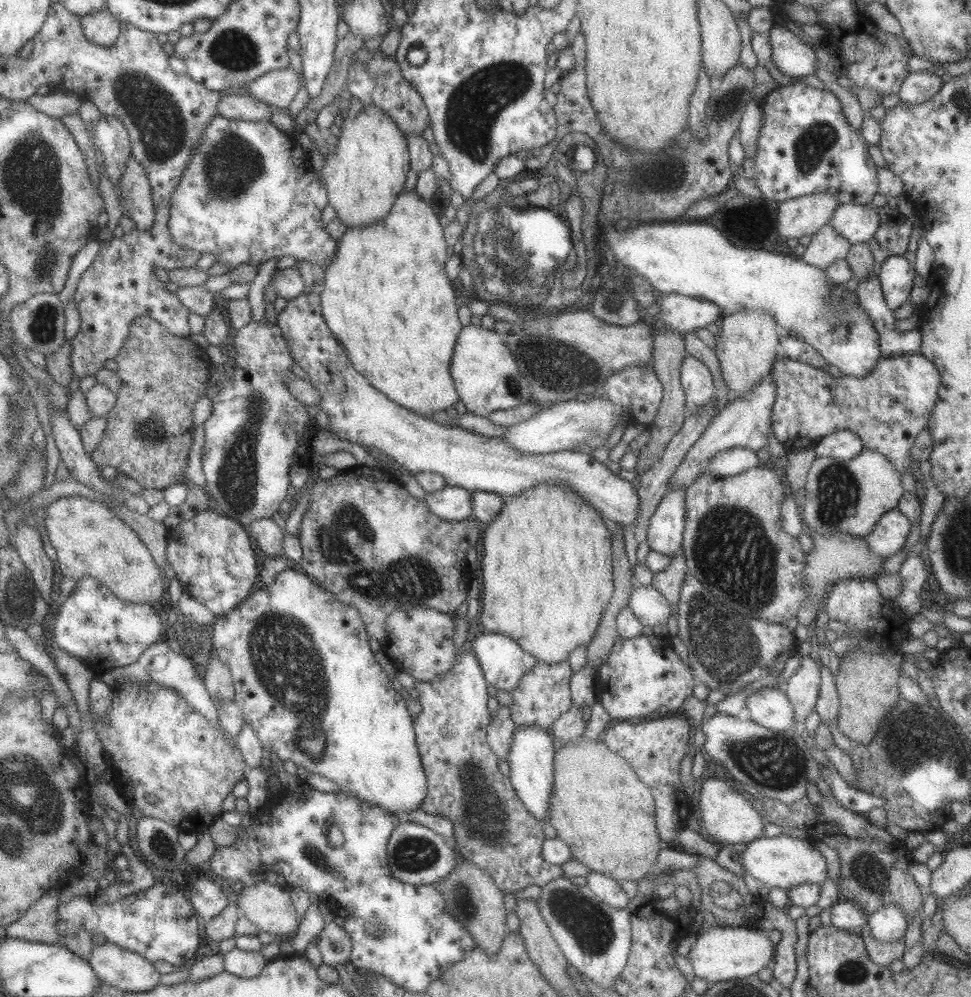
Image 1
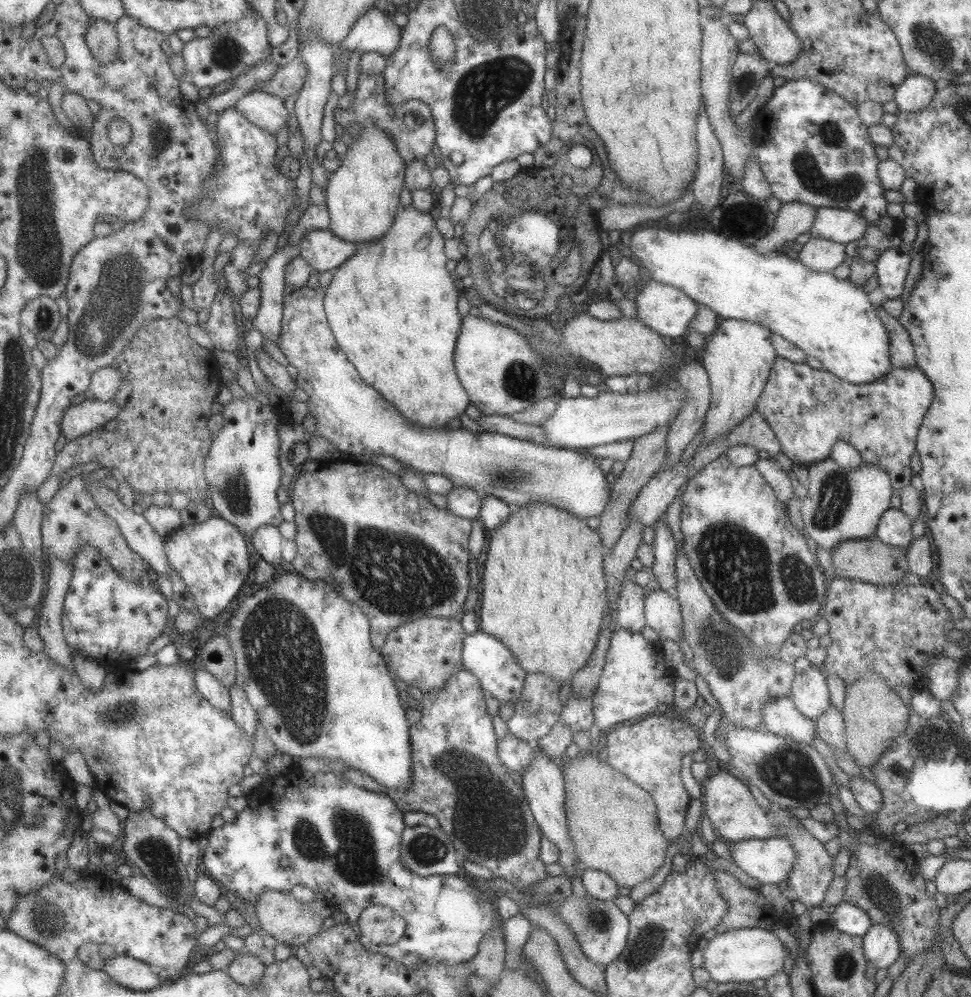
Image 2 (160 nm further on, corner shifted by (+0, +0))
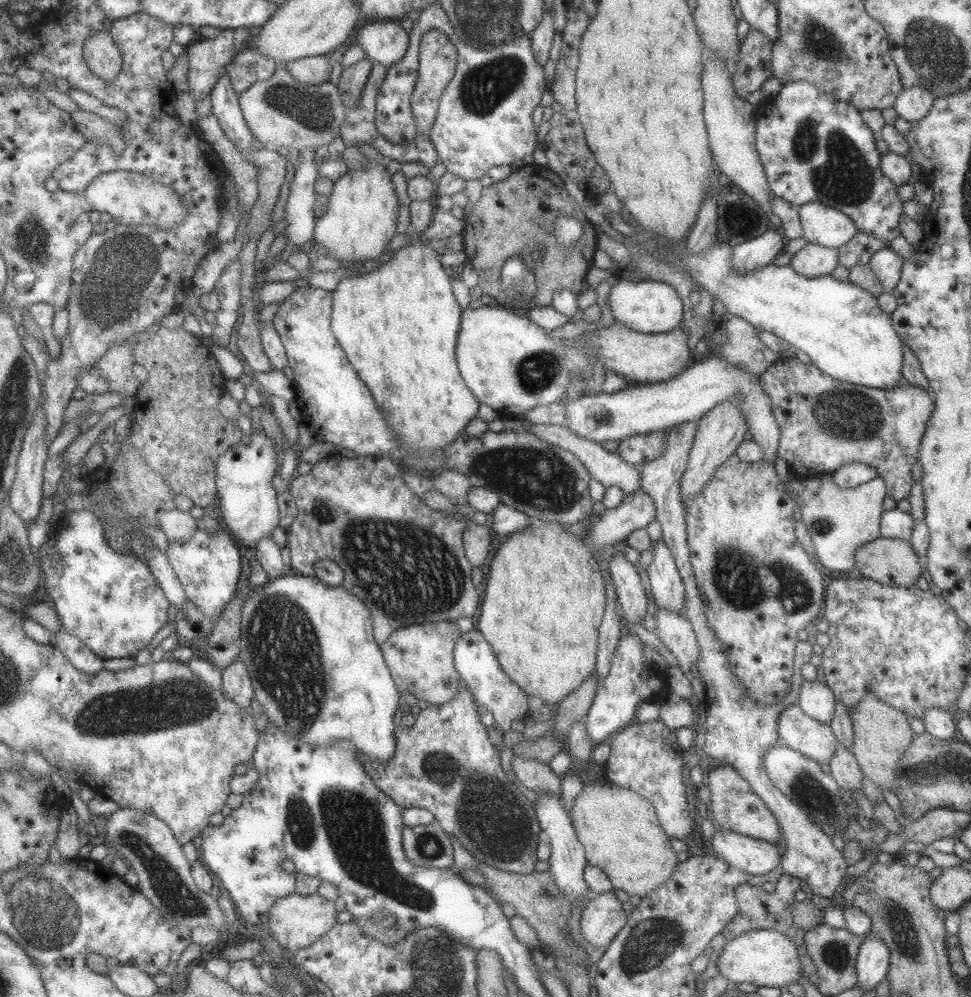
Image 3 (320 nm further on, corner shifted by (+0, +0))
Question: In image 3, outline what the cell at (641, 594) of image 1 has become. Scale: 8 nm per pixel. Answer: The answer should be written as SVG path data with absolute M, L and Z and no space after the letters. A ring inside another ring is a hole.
M656 608L651 617L655 621L655 633L663 646L675 657L677 667L684 673L696 665L699 647L692 624L683 614Z

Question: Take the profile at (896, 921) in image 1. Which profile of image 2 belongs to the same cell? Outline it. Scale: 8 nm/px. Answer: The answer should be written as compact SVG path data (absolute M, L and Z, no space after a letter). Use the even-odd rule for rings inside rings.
M872 924L862 937L862 953L867 966L887 968L900 956L899 937L890 926Z

